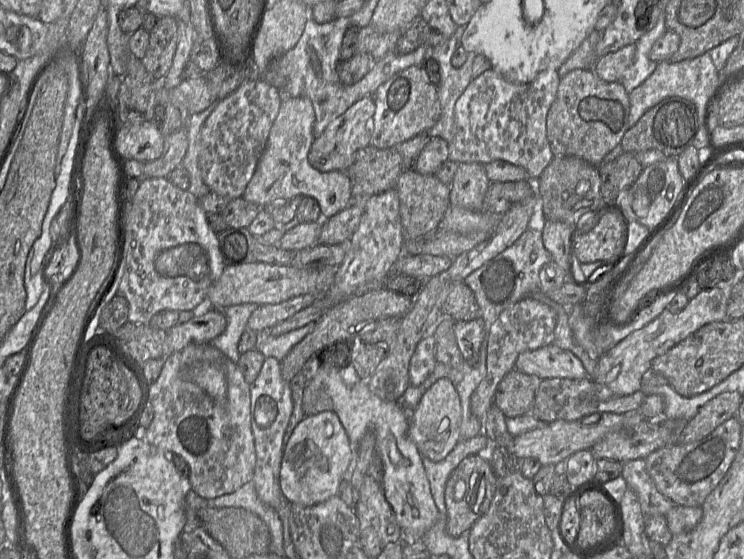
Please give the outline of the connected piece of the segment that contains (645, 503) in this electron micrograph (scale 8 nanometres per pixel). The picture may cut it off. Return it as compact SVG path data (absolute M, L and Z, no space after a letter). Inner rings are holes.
M637 458L633 460L628 460L623 463L623 470L622 470L622 476L627 481L629 487L636 493L638 496L641 504L642 504L642 510L644 513L644 522L645 522L645 516L648 514L661 514L666 515L674 506L677 504L673 502L672 500L666 498L656 487L655 482L653 481L652 477L650 476L647 468L646 468L646 462L643 458Z

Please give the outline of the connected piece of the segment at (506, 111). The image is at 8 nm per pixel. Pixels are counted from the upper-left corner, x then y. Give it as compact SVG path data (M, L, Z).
M493 68L472 79L455 105L454 135L448 143L449 159L458 164L482 165L502 160L524 168L530 179L536 180L554 158L547 140L546 119L556 98L560 79L558 71L550 69L540 72L530 83L517 84L506 80Z

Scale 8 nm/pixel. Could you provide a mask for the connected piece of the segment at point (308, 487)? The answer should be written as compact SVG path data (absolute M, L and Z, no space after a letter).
M333 410L306 416L294 428L284 447L280 469L283 495L290 503L304 506L313 506L337 495L353 455L347 432Z

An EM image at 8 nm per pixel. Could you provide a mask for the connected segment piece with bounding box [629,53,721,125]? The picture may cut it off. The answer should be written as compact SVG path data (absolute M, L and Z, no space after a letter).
M709 53L682 61L659 62L655 71L638 87L629 92L629 121L634 125L648 110L662 100L679 96L692 101L699 115L699 121L707 125L708 105L718 98L721 72L716 68Z

